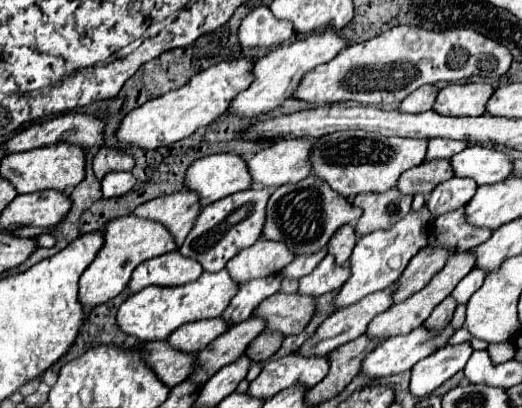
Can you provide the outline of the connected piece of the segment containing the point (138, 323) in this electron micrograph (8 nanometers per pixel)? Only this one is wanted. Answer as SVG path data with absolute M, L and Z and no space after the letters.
M220 270L216 274L204 272L198 280L178 286L178 288L160 288L160 286L148 286L136 294L132 294L118 310L118 326L122 332L142 340L142 342L152 342L152 340L166 340L170 332L180 328L182 324L194 322L194 320L204 320L204 318L216 318L220 316L234 294L238 292L238 282L230 278L226 270Z

